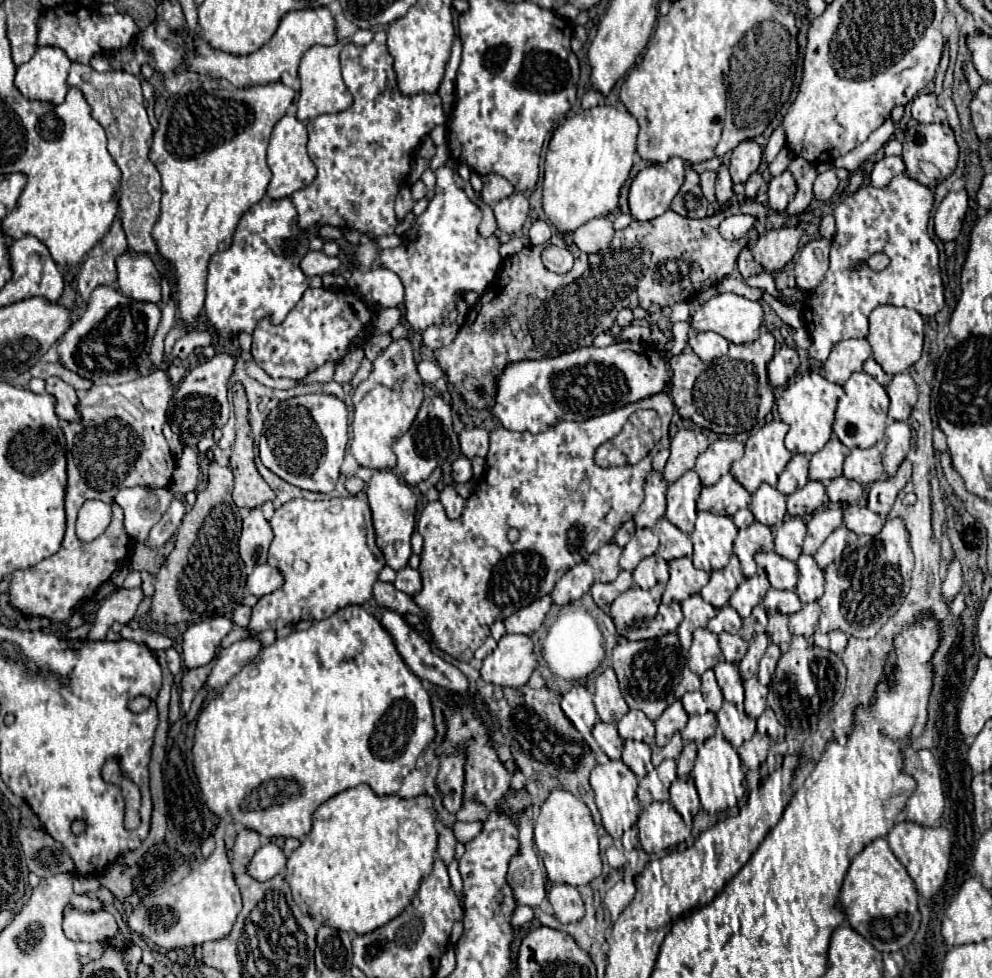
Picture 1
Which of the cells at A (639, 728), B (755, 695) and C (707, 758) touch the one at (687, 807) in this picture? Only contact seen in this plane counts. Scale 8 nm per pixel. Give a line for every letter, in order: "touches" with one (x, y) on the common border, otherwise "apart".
A: apart
B: apart
C: touches (696, 792)

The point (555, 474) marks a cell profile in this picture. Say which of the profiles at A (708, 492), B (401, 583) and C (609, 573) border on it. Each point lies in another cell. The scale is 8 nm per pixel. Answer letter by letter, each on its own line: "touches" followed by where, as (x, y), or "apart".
A: apart
B: touches (420, 583)
C: touches (596, 549)

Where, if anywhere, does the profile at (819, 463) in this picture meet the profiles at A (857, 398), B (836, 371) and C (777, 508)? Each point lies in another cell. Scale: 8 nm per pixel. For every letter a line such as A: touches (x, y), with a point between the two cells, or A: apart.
A: touches (841, 441)
B: apart
C: apart

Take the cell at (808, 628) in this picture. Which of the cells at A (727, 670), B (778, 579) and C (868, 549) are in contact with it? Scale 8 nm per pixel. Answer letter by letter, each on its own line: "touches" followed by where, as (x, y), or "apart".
A: apart
B: apart
C: touches (819, 615)

